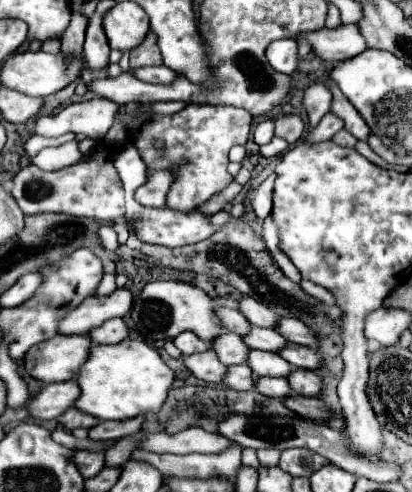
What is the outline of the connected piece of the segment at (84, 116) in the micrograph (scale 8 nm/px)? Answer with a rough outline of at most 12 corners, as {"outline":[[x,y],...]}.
{"outline":[[102,97],[40,115],[36,133],[102,141],[118,105]]}

